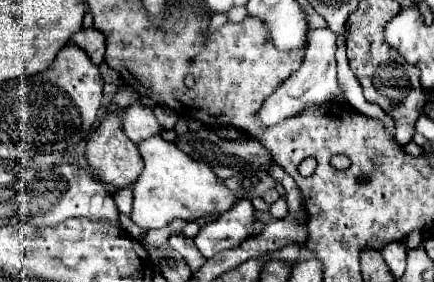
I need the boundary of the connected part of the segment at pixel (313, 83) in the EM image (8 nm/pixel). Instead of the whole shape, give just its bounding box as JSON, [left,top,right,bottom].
[256,26,346,128]

